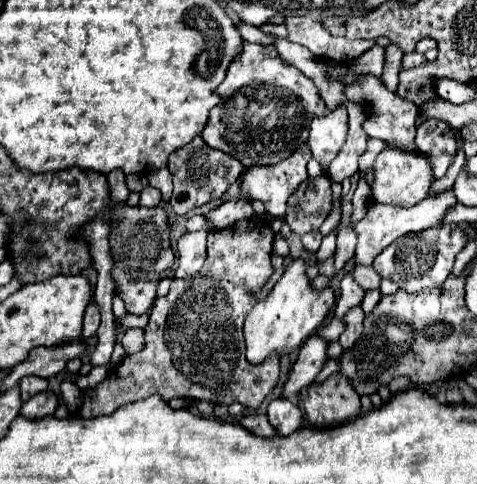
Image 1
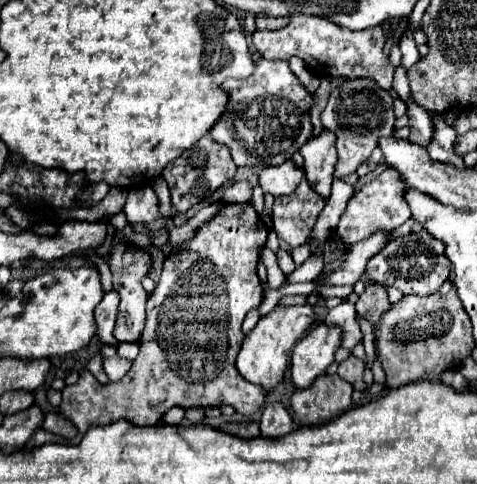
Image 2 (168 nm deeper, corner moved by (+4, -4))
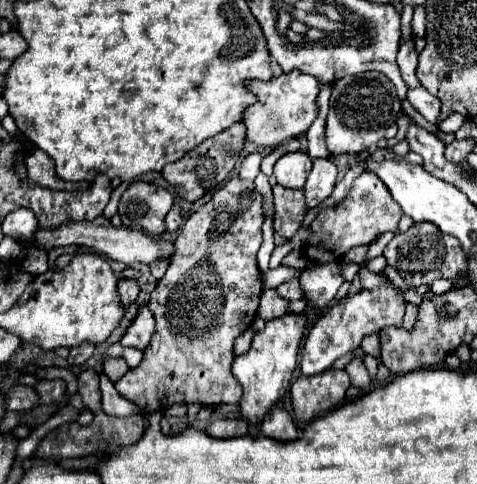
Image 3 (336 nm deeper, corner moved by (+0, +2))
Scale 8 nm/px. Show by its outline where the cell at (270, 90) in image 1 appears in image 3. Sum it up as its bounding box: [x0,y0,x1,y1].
[244,72,320,146]

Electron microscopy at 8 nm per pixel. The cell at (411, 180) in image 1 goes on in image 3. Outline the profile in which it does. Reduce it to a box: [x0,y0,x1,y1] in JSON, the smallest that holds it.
[306,172,402,264]

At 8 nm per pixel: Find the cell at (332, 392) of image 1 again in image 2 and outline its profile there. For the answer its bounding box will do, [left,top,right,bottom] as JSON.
[290,374,354,426]

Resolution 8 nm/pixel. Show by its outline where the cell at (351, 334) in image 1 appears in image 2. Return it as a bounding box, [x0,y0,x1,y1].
[338,352,366,390]

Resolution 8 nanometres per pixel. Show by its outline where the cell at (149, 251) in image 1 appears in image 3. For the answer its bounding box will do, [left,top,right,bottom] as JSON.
[120,306,154,350]

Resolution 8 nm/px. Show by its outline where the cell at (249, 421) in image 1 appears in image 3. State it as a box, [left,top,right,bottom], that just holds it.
[206,420,248,438]

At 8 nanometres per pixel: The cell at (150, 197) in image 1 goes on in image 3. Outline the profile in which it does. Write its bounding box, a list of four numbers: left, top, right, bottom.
[118,182,174,236]

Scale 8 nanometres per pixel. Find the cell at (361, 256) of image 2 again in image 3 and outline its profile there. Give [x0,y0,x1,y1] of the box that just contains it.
[300,264,342,310]

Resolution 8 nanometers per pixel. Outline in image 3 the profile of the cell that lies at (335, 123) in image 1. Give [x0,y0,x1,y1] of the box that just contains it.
[304,160,336,210]

